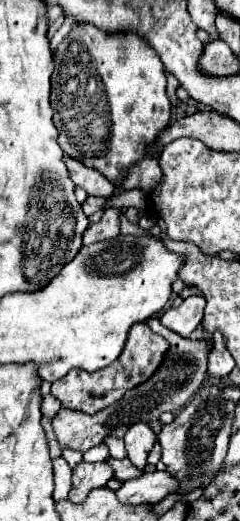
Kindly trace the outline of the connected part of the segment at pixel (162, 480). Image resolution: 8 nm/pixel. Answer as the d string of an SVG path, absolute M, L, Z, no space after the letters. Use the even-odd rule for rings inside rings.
M153 471L153 473L143 473L141 477L125 481L121 489L115 491L115 495L121 503L131 503L131 505L149 503L151 505L151 503L161 501L175 489L177 489L177 481L169 473Z

